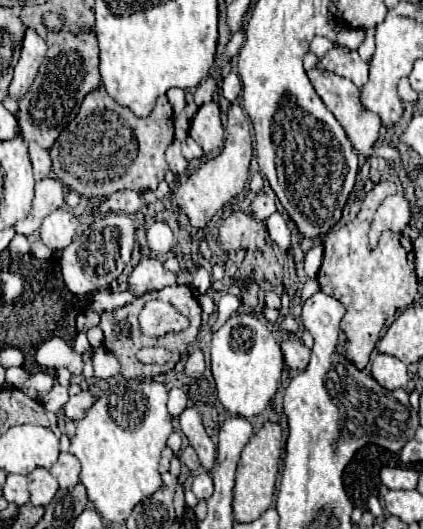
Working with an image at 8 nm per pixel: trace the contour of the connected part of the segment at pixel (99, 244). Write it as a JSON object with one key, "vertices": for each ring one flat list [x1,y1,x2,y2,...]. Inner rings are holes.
{"vertices":[[107,214,105,218,95,220,85,232,81,232,71,246,61,250,59,264,69,292,83,296,97,290,105,290,113,280,117,280,123,268,131,260,135,244,135,222,127,214]]}

